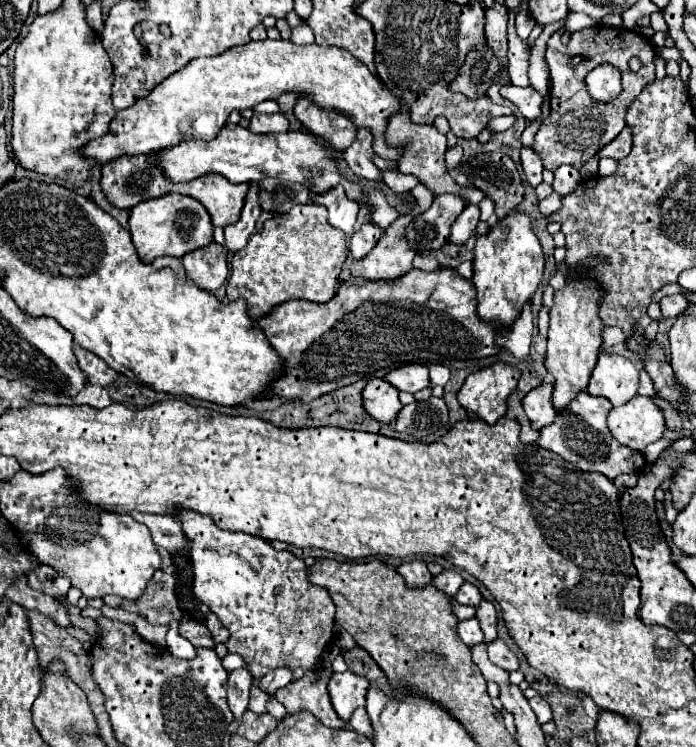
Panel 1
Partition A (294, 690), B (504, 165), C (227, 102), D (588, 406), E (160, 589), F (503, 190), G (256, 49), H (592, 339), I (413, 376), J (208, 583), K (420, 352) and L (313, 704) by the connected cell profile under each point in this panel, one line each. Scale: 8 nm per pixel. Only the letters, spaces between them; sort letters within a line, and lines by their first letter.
A L
B F
C G
D
E
H
I
J
K

